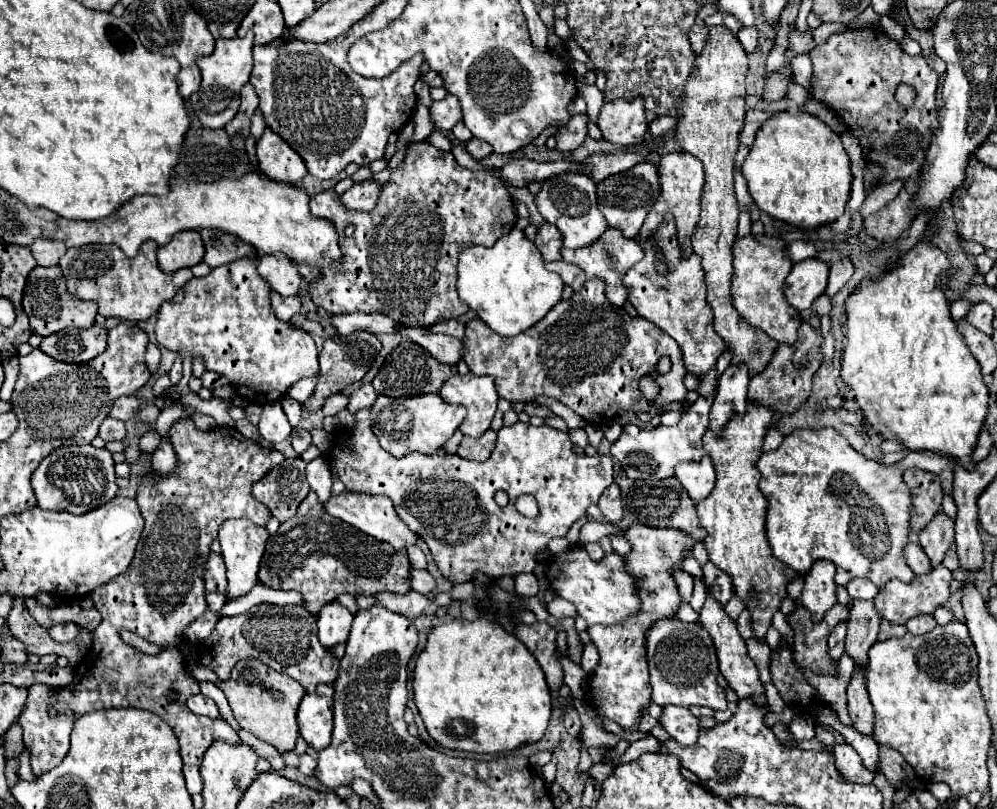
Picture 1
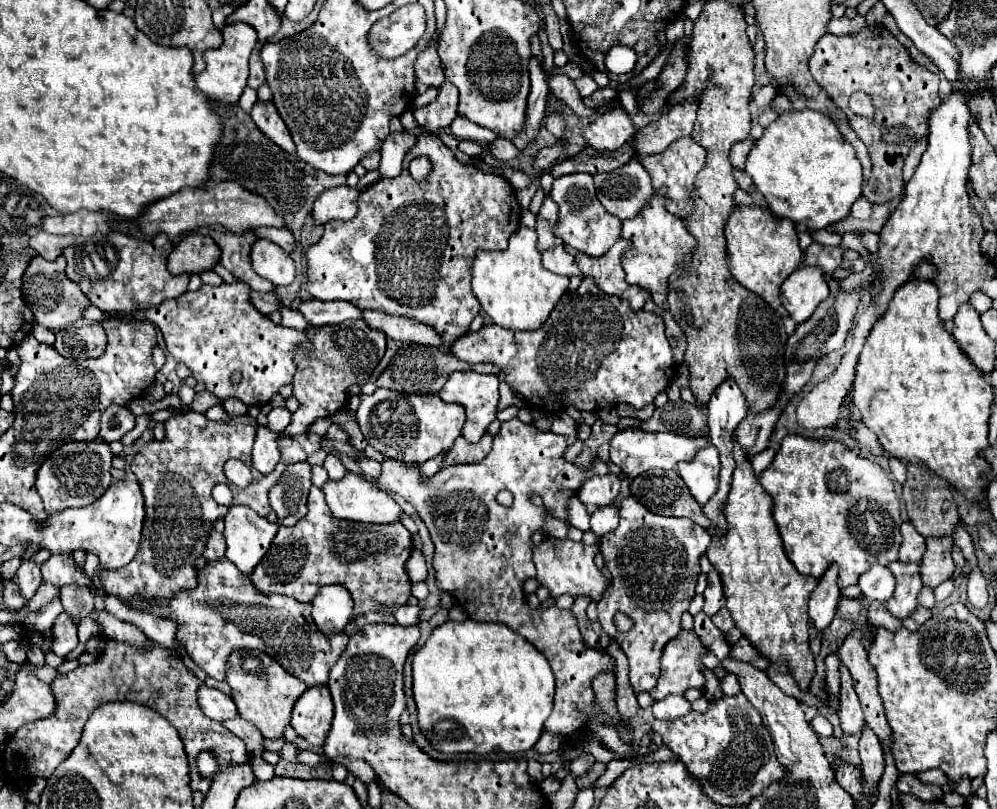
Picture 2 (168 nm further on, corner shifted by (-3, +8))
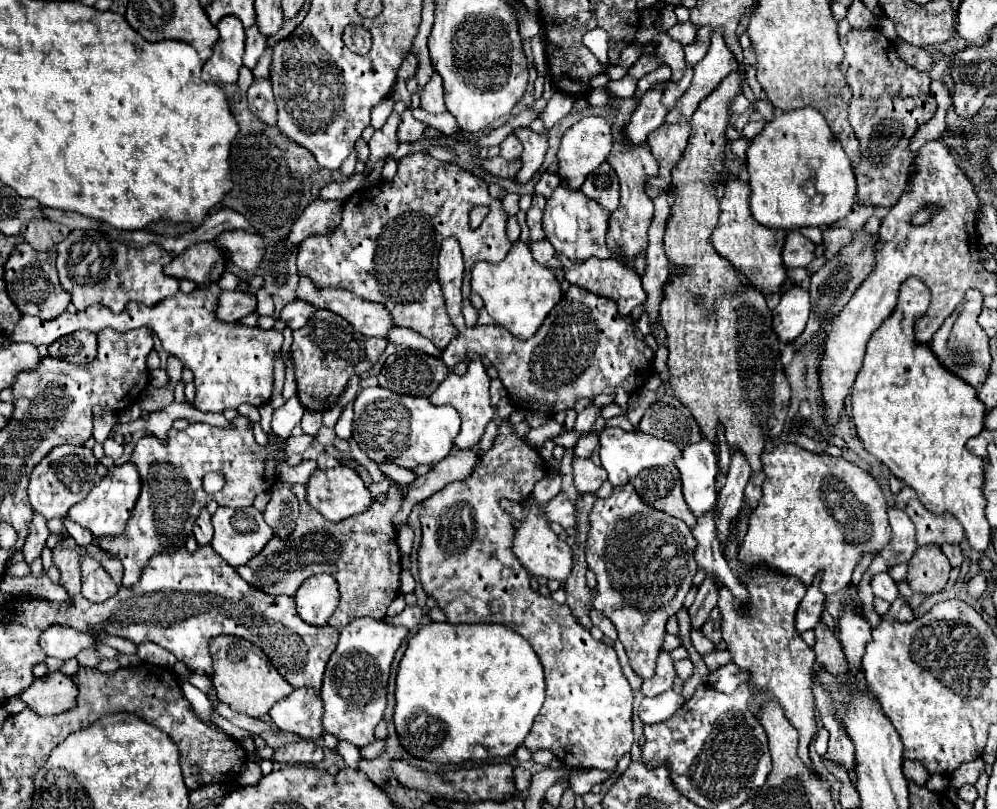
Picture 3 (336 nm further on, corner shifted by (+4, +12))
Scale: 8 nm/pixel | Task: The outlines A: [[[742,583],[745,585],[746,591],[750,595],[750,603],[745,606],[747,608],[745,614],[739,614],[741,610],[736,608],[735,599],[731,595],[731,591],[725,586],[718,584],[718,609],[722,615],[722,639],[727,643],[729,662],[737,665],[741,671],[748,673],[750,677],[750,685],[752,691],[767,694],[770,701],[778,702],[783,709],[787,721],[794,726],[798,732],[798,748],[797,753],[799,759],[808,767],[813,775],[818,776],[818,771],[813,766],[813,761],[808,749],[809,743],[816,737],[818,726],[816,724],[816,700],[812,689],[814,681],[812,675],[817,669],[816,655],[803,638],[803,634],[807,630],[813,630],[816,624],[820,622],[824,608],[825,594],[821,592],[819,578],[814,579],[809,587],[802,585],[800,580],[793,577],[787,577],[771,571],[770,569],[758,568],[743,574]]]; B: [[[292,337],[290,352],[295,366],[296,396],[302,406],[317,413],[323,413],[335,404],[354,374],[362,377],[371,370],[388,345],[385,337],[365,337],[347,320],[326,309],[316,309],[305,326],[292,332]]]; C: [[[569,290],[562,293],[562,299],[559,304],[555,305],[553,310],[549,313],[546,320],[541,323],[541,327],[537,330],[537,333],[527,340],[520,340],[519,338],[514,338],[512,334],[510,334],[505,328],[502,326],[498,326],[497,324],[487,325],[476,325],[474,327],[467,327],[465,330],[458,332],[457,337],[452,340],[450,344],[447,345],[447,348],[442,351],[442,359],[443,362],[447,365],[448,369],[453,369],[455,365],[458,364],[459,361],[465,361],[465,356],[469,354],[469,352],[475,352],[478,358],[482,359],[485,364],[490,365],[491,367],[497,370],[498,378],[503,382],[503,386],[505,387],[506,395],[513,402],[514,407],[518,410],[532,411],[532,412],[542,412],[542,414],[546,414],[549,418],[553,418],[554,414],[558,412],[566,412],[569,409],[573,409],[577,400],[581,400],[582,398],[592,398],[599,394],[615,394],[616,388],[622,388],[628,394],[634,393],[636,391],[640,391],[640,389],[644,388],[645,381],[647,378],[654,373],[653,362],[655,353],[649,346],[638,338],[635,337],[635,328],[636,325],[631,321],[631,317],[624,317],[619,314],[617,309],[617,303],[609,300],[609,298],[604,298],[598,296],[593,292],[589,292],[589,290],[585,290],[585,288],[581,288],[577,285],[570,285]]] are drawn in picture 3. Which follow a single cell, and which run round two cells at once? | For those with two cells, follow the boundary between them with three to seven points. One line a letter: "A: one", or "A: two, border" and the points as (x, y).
A: two, border (806, 587), (794, 613), (794, 628), (800, 634)
B: one
C: one

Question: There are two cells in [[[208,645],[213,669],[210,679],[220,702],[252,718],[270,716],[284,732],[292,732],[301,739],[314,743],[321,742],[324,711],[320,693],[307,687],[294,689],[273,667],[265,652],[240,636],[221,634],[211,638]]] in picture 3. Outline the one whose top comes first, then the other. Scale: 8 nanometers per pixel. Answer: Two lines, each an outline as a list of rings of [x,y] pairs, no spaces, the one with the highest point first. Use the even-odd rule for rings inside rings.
[[[221,634],[211,638],[208,645],[212,658],[212,687],[216,690],[218,700],[232,710],[252,718],[267,717],[272,706],[289,696],[294,689],[273,667],[265,652],[248,640],[240,636]]]
[[[313,688],[293,689],[289,696],[277,701],[267,716],[284,732],[292,732],[301,739],[321,742],[323,702]]]

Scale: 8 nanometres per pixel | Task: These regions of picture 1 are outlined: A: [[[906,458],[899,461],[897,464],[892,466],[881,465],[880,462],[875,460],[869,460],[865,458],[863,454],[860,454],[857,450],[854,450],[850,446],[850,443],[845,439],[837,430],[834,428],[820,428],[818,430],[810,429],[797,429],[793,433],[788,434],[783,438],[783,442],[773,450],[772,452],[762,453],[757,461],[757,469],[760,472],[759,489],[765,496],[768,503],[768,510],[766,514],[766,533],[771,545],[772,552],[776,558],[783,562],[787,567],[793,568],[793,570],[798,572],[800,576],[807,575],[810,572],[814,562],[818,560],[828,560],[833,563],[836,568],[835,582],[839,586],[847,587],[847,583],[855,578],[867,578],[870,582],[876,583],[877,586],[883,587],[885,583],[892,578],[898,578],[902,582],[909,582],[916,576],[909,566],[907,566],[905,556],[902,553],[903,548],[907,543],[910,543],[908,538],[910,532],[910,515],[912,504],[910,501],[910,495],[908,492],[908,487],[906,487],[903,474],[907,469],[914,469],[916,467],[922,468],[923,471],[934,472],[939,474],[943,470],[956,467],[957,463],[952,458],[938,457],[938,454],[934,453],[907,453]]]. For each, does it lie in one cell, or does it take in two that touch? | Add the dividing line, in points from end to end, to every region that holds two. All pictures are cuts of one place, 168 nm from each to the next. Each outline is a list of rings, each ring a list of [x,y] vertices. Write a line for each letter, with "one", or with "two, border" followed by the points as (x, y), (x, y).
A: one

